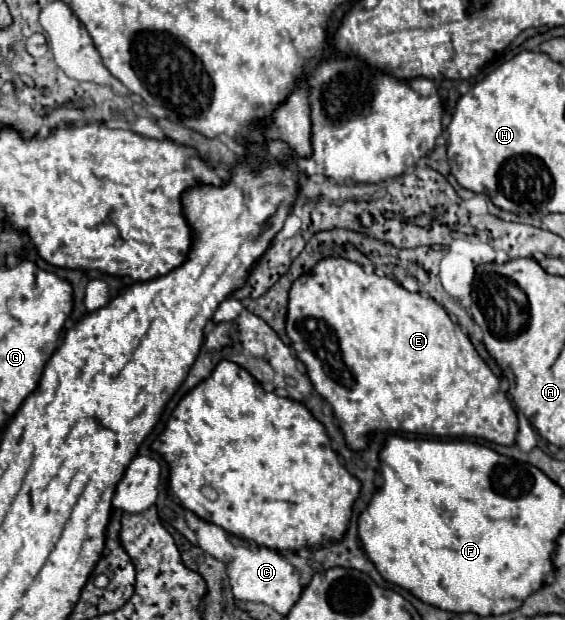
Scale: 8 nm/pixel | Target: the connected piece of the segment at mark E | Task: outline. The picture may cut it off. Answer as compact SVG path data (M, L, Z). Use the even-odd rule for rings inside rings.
M326 258L316 264L316 268L304 276L300 276L292 288L290 288L290 302L288 302L288 316L286 316L286 332L292 340L292 348L296 350L296 356L306 364L308 378L314 386L314 390L334 408L336 418L340 420L340 428L344 432L344 438L352 450L364 450L370 444L370 438L376 432L416 432L416 434L428 434L428 436L474 436L484 438L496 444L512 446L516 442L518 434L518 418L516 412L506 398L504 392L500 392L500 380L498 376L488 368L488 364L480 358L476 348L472 346L470 338L460 330L458 324L454 324L446 310L434 302L432 298L424 294L412 294L406 288L402 288L398 282L366 274L360 264L354 264L344 258Z

